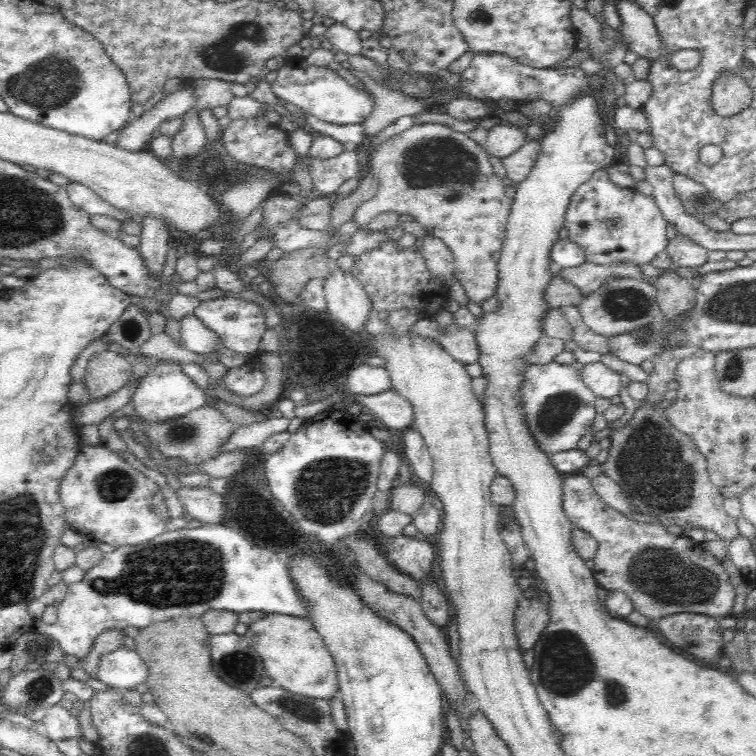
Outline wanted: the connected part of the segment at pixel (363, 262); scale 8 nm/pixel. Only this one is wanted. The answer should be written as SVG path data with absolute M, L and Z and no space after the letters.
M386 239L380 247L355 257L349 273L362 283L377 314L392 315L400 310L414 310L421 315L420 319L430 319L449 302L450 288L428 271L422 249L416 250L414 245L404 249L395 240Z

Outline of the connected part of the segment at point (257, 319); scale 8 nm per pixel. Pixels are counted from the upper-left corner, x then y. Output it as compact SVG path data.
M236 296L208 299L201 302L193 314L220 338L224 348L245 356L256 357L260 353L258 347L266 330L266 318L265 312L257 309L253 303Z

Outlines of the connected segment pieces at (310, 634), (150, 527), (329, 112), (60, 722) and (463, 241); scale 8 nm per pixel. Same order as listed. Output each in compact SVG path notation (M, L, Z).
M267 614L264 618L250 623L244 637L252 643L254 650L263 662L265 674L273 680L272 684L289 690L292 694L308 698L331 700L334 695L338 695L339 686L334 659L321 635L317 633L317 630L314 630L313 622L310 622L306 617Z
M102 443L81 445L74 464L60 481L58 494L70 528L114 548L139 545L157 537L170 520L161 488L133 468L119 452L113 452Z
M283 65L277 70L275 81L271 84L275 96L286 100L290 105L330 124L362 124L374 110L374 97L350 85L336 70L308 65L306 69Z
M61 703L51 706L47 711L41 713L40 718L40 727L46 736L54 742L68 738L77 739L83 735L77 717L62 707Z
M440 123L414 124L378 145L371 152L368 164L367 171L379 180L379 189L374 198L354 211L353 221L359 228L364 229L370 220L383 212L412 216L422 224L427 235L446 243L455 260L454 276L458 277L468 300L481 306L493 301L498 286L498 265L492 254L502 248L513 201L506 197L503 179L494 173L484 145Z

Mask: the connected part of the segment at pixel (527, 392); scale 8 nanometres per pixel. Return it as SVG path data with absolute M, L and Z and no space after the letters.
M555 361L544 364L544 366L529 364L522 372L519 399L530 434L538 443L538 447L548 456L576 449L580 438L591 431L596 414L595 401L597 398L582 381L580 372L572 369L571 366L564 366Z

